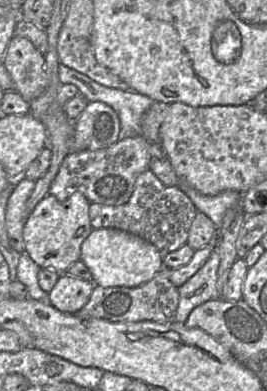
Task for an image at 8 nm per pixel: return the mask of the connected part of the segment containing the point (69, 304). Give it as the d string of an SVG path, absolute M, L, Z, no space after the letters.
M67 273L60 274L48 293L49 302L63 313L76 314L89 301L94 286L92 280L82 280Z

